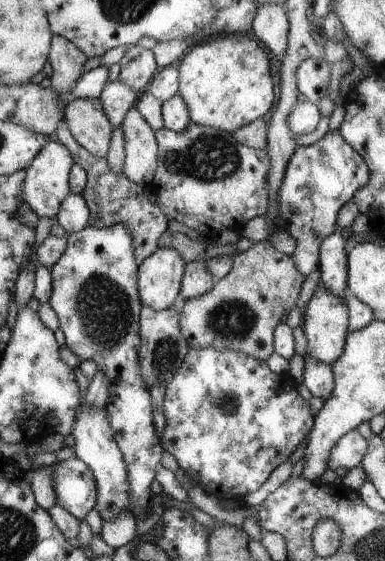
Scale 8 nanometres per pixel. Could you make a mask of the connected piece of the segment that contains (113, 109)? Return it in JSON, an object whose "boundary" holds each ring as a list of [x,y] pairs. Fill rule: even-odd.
{"boundary":[[[119,78],[111,84],[107,83],[100,94],[100,99],[111,124],[116,129],[120,128],[127,111],[136,104],[139,96],[134,89],[121,82]]]}

